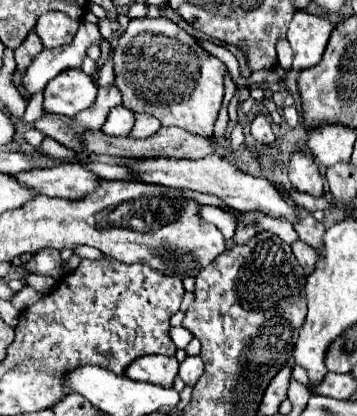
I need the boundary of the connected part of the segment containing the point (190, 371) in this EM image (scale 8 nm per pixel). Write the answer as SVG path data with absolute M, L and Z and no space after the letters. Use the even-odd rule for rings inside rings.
M186 355L186 359L180 363L180 379L188 385L194 385L198 381L198 377L202 375L202 359L200 357L192 357L192 355Z

